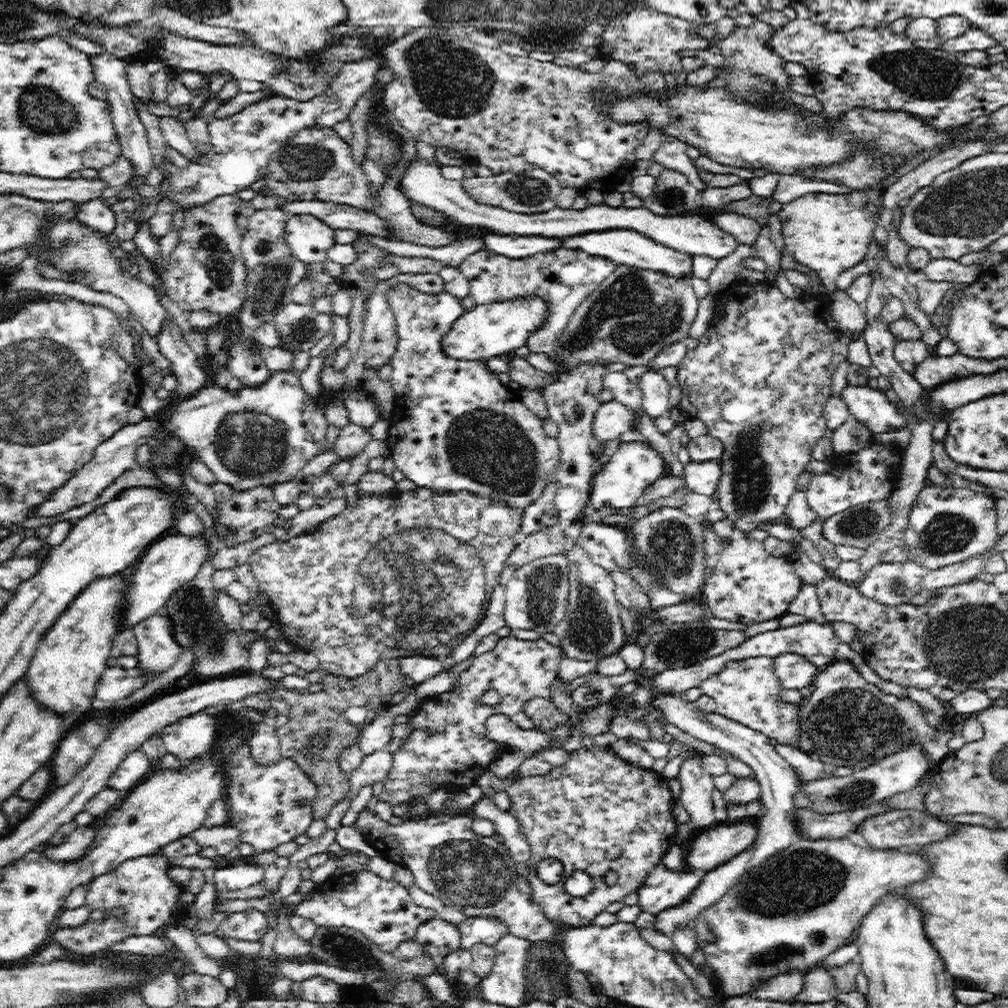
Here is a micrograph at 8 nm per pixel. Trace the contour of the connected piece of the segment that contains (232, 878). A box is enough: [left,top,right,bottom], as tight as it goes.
[214,864,264,891]

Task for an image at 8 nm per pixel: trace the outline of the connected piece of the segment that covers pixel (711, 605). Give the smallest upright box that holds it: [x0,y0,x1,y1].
[702,536,804,625]

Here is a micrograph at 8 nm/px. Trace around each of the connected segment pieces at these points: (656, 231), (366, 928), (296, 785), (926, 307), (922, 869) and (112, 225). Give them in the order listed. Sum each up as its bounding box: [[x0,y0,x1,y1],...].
[[402,159,739,259],[298,871,436,953],[224,742,318,854],[910,272,953,316],[694,838,928,997],[76,197,116,236]]

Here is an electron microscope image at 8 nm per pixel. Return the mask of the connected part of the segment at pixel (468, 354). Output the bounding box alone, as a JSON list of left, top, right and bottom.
[442,296,550,361]

